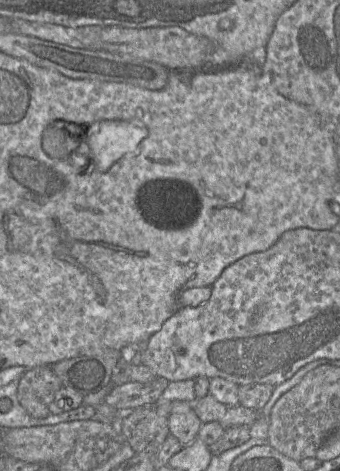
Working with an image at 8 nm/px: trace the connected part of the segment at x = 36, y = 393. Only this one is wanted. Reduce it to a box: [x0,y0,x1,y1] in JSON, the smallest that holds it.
[17,366,62,418]

